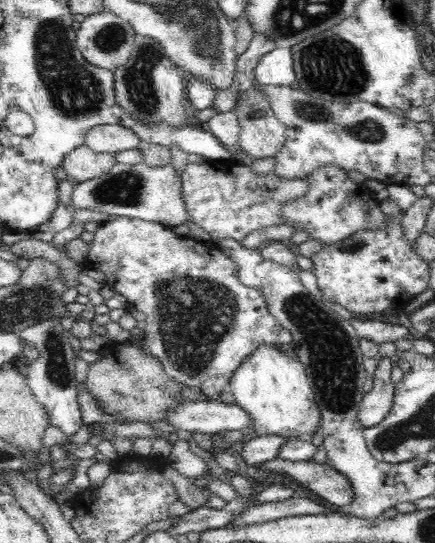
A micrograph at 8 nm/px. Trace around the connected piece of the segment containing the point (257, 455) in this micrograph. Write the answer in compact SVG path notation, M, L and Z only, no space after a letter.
M260 435L248 440L243 447L239 447L237 454L243 465L258 466L276 458L280 446L290 438L281 435Z

